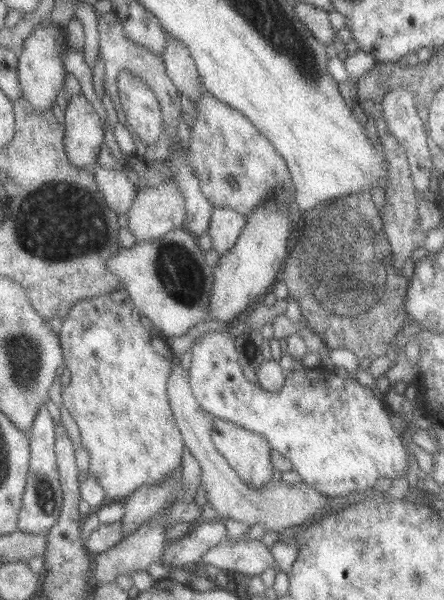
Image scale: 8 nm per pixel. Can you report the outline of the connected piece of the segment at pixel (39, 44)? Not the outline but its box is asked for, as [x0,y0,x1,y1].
[16,21,66,113]

